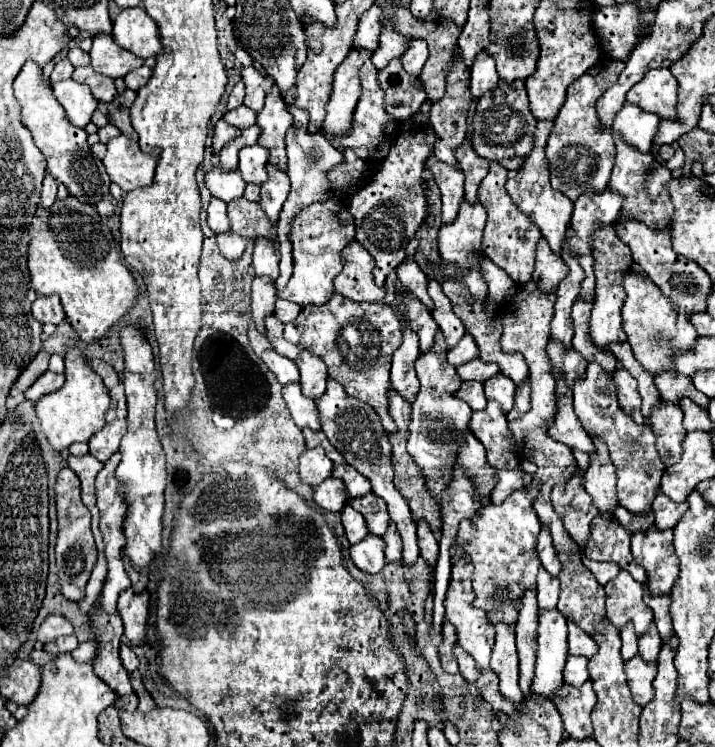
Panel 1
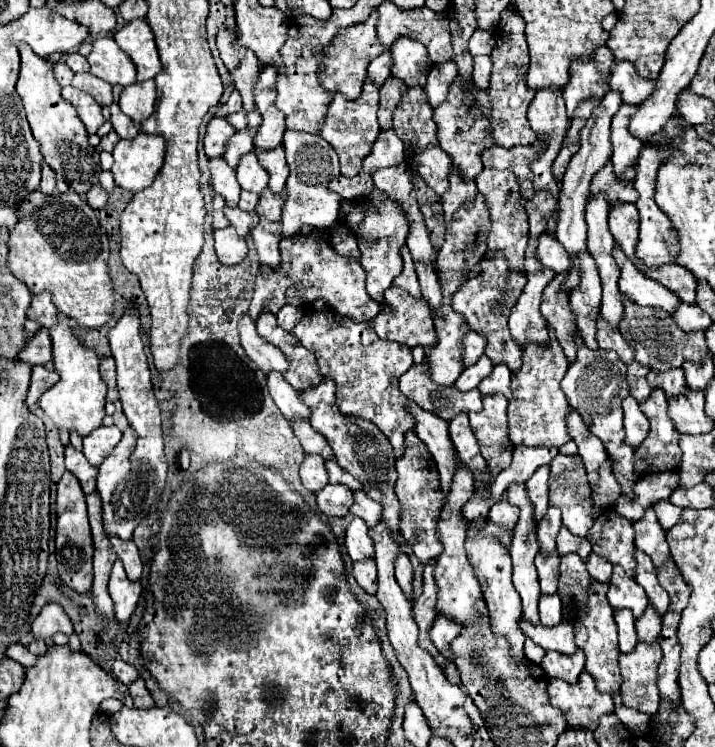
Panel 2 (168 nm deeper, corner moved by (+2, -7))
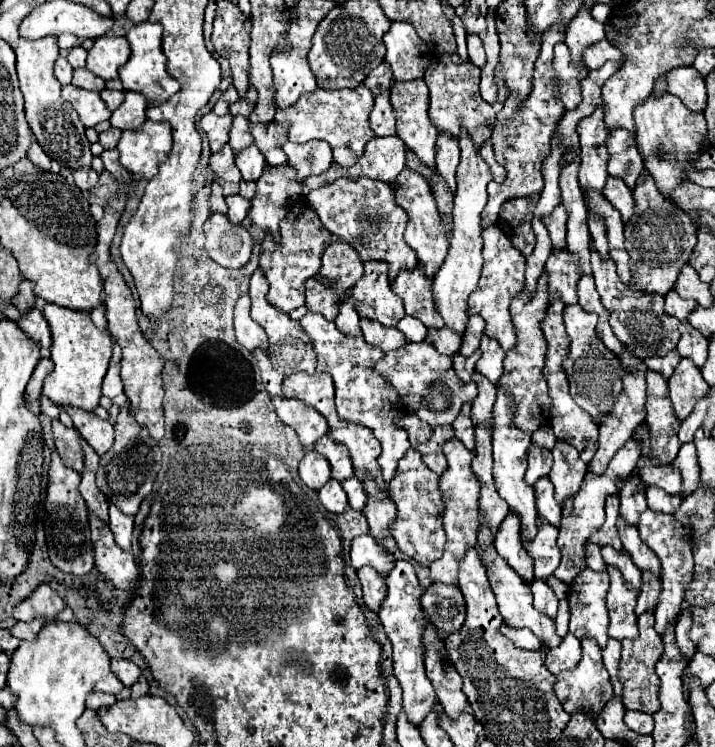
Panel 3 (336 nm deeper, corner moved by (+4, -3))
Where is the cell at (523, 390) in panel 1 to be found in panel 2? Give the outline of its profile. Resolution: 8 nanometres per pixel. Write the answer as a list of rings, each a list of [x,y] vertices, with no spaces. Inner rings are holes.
[[[549,327],[551,343],[547,347],[527,347],[523,351],[523,367],[511,379],[513,399],[509,401],[507,415],[509,415],[509,439],[513,445],[527,445],[527,447],[561,447],[563,443],[571,441],[567,435],[567,415],[571,413],[569,401],[561,391],[559,383],[569,369],[567,357],[559,343],[555,343],[555,331]]]

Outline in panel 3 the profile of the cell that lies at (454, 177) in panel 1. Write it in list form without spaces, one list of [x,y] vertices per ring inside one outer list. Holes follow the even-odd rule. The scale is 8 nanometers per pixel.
[[[405,81],[405,83],[393,83],[391,87],[391,105],[397,115],[397,135],[403,139],[403,143],[427,165],[435,167],[435,141],[437,141],[437,129],[433,123],[429,123],[427,107],[429,107],[429,91],[425,81]]]

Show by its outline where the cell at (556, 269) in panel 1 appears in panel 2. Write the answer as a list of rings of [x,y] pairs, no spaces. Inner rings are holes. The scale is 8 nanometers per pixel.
[[[545,233],[539,237],[537,257],[539,257],[543,267],[553,269],[555,273],[565,273],[571,267],[567,251],[563,251],[563,247],[559,245],[557,239],[553,239],[551,235],[545,235]]]

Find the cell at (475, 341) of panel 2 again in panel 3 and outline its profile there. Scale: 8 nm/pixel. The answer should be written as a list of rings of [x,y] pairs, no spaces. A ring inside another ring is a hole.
[[[469,315],[469,323],[467,323],[467,327],[465,327],[463,343],[461,343],[461,349],[459,349],[459,353],[461,353],[463,357],[469,357],[469,355],[479,347],[483,329],[485,329],[485,321],[481,319],[481,315]]]

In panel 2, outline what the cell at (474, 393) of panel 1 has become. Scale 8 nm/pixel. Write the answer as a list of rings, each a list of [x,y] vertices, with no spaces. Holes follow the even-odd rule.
[[[423,363],[413,365],[409,367],[407,373],[403,373],[403,377],[399,379],[399,389],[407,399],[413,399],[423,409],[433,411],[445,421],[451,421],[459,413],[481,411],[483,407],[481,393],[477,389],[463,393],[455,387],[447,387],[447,385],[429,381],[427,367]]]

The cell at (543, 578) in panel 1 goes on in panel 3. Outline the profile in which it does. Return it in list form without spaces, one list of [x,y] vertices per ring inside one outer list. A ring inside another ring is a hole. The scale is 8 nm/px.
[[[537,517],[537,535],[533,539],[523,537],[523,547],[535,563],[535,577],[537,579],[545,581],[549,575],[553,575],[553,571],[559,565],[561,553],[555,543],[557,533],[559,533],[557,527],[553,527],[551,523],[545,523],[545,519]]]

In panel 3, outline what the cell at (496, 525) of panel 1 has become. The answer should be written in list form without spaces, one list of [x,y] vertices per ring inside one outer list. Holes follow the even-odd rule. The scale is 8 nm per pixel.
[[[529,445],[529,455],[527,455],[527,473],[525,473],[525,481],[529,485],[533,485],[539,477],[545,477],[549,475],[551,471],[551,463],[553,463],[553,457],[551,457],[551,451],[549,449],[543,449],[543,447],[537,447],[537,445]]]

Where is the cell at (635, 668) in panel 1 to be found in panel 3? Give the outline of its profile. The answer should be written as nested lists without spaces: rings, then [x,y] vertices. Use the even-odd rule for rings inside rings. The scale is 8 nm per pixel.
[[[645,611],[643,615],[637,617],[637,621],[639,621],[639,637],[623,639],[623,653],[621,653],[617,677],[623,685],[621,699],[625,703],[625,709],[653,715],[655,711],[659,711],[660,680],[655,673],[655,663],[661,657],[663,641],[661,641],[661,635],[657,635],[657,631],[653,629],[653,611]]]

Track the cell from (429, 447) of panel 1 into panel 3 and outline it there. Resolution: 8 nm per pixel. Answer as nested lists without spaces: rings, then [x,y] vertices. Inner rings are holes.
[[[461,131],[459,139],[461,163],[457,167],[457,191],[455,191],[455,207],[453,207],[453,237],[449,243],[449,253],[433,277],[433,295],[439,313],[445,319],[445,325],[455,329],[457,333],[465,331],[467,323],[467,297],[477,287],[481,275],[481,211],[487,203],[487,183],[493,179],[489,175],[489,165],[481,159],[479,147],[473,147],[473,139]]]

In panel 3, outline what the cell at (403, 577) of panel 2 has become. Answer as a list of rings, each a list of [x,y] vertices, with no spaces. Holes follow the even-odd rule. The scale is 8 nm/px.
[[[397,561],[395,569],[387,573],[385,577],[389,593],[381,605],[379,619],[385,627],[385,633],[393,645],[393,675],[397,677],[401,689],[403,689],[403,711],[407,713],[409,721],[419,725],[423,717],[433,709],[433,703],[437,701],[437,695],[433,691],[433,685],[429,683],[425,675],[425,645],[421,645],[421,637],[427,627],[425,613],[421,609],[421,587],[417,583],[415,569],[409,561]]]

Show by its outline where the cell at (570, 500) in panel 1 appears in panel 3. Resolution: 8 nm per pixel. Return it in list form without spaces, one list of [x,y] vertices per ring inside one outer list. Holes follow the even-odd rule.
[[[557,439],[551,453],[553,453],[553,467],[549,479],[555,485],[557,503],[563,505],[567,497],[579,491],[579,485],[583,483],[583,477],[587,473],[587,465],[581,461],[579,451],[575,447],[561,439]]]

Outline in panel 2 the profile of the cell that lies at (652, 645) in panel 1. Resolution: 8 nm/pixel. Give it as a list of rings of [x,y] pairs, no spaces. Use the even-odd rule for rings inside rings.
[[[649,605],[643,613],[643,617],[635,623],[637,627],[637,637],[643,643],[655,643],[661,631],[661,617],[657,615],[657,611]]]

